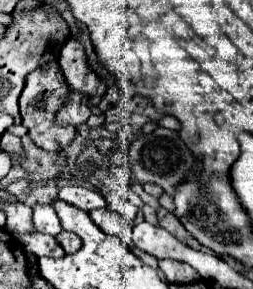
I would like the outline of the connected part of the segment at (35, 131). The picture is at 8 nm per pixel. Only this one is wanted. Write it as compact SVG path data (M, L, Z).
M55 60L43 64L43 68L33 70L25 78L25 88L19 96L21 118L23 118L23 126L29 130L31 140L43 150L65 150L75 136L75 128L67 128L67 126L61 126L55 122L55 114L65 104L67 94L69 94L69 86L67 86L67 82L61 74L61 68Z

